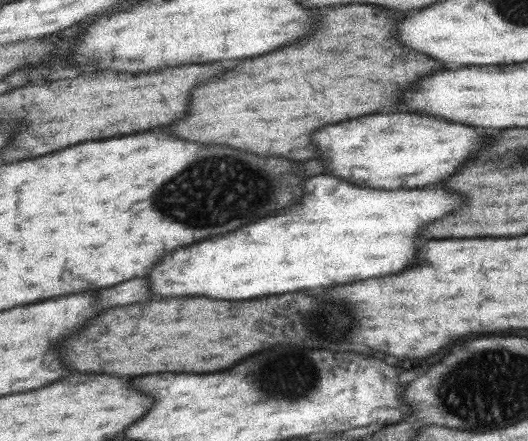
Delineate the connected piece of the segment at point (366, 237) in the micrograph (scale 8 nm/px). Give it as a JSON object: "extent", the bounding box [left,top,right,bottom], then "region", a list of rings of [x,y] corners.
{"extent":[149,175,463,300],"region":[[[315,175],[305,180],[309,186],[301,186],[305,190],[305,198],[297,204],[289,206],[281,214],[269,216],[261,222],[253,222],[235,230],[233,234],[223,234],[221,238],[209,238],[201,244],[187,246],[185,250],[175,250],[169,258],[161,258],[157,262],[157,270],[151,270],[149,284],[153,294],[159,296],[207,296],[207,298],[225,298],[225,300],[249,300],[271,294],[285,294],[297,290],[311,290],[317,286],[331,284],[351,284],[365,278],[377,278],[387,274],[397,274],[403,268],[415,262],[415,240],[423,224],[437,220],[445,214],[455,212],[463,198],[445,188],[427,188],[427,190],[373,190],[373,188],[357,188],[339,178]]]}

